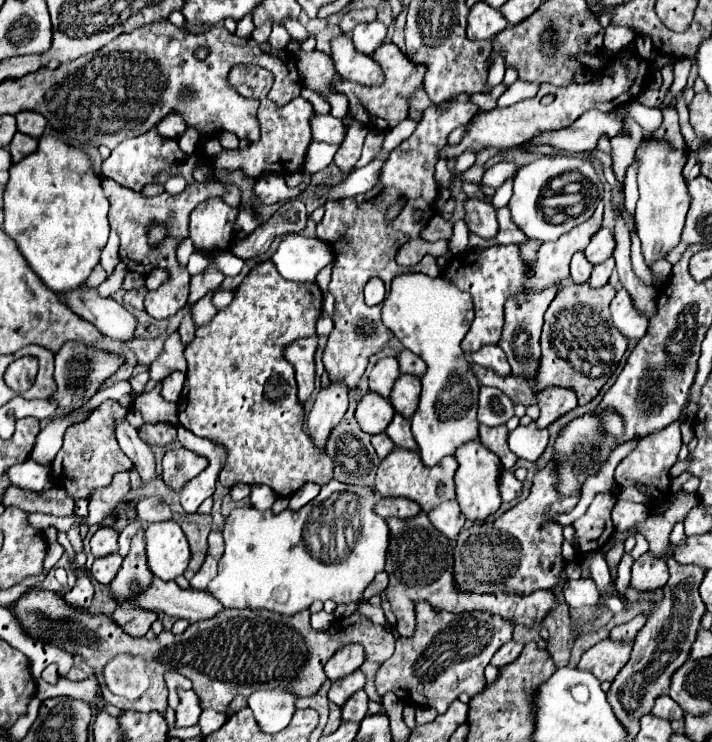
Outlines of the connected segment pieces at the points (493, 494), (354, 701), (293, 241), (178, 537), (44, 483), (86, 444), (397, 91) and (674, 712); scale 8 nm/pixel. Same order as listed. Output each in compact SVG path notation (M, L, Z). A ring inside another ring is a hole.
M472 440L472 442L466 442L464 448L456 450L456 460L458 460L458 472L454 480L456 480L456 494L458 494L456 500L460 504L460 510L470 520L488 518L502 504L502 496L498 490L498 484L500 484L498 478L502 472L500 458L494 452L488 452L488 448L480 444L480 440Z
M364 690L350 696L350 700L342 706L342 720L360 722L368 714L368 694Z
M288 234L280 242L274 264L278 272L292 282L314 282L318 272L334 260L334 250L328 242Z
M174 520L148 524L146 528L146 554L148 566L154 576L174 580L190 562L190 544Z
M32 458L8 468L6 476L12 486L18 486L18 488L24 488L30 492L42 492L42 490L48 490L50 486L54 486L54 480L50 484L50 476L52 476L50 466L42 466L42 464L34 462Z
M106 400L84 422L68 426L64 434L64 446L60 448L60 452L56 454L52 462L52 472L62 472L58 482L74 500L92 498L92 494L98 488L104 488L110 484L112 476L118 470L132 468L132 460L128 460L128 456L122 452L114 436L114 422L120 418L126 418L126 414L128 414L128 408L124 408L120 402Z
M386 42L382 44L374 54L372 58L382 66L384 70L384 84L382 86L362 86L362 84L356 84L356 82L348 82L348 80L342 80L338 78L334 82L336 90L346 94L348 100L350 100L350 116L358 118L360 122L364 122L370 130L388 130L388 128L394 128L398 122L406 120L408 116L408 108L410 108L410 98L416 94L418 88L422 88L424 84L424 74L426 74L426 66L424 64L412 64L412 60L392 42Z
M662 694L662 696L656 700L656 706L652 708L652 714L654 714L654 716L660 716L660 718L664 718L664 720L682 720L682 718L684 718L682 708L680 708L668 694Z

